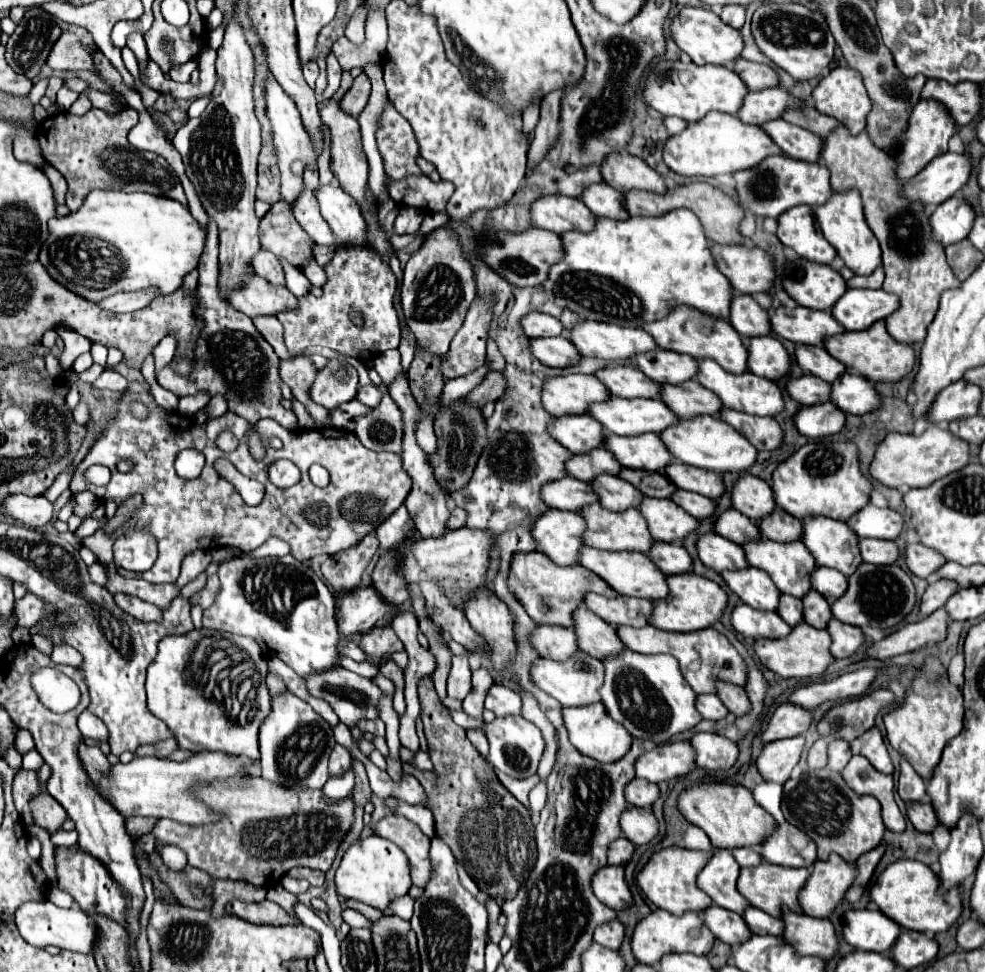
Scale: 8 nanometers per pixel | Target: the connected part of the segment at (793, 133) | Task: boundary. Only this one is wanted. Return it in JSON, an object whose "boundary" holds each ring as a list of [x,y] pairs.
{"boundary":[[[773,119],[761,125],[767,135],[779,145],[779,149],[793,157],[793,159],[801,159],[801,161],[817,161],[819,159],[819,151],[821,151],[821,137],[813,135],[807,129],[801,129],[797,125],[791,125],[783,119]]]}

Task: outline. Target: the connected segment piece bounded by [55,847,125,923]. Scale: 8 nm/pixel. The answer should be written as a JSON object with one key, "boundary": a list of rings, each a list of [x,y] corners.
{"boundary":[[[57,847],[55,863],[57,863],[59,889],[67,891],[83,911],[99,911],[99,913],[105,913],[107,917],[123,923],[123,911],[125,911],[123,893],[121,893],[119,885],[113,881],[113,877],[107,873],[107,869],[97,859],[93,859],[91,855],[85,855],[79,849]]]}

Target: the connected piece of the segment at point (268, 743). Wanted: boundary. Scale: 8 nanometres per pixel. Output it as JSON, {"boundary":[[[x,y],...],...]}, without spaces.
{"boundary":[[[287,693],[271,699],[273,711],[259,729],[261,777],[289,789],[321,789],[327,781],[327,761],[337,745],[331,725],[305,701]]]}

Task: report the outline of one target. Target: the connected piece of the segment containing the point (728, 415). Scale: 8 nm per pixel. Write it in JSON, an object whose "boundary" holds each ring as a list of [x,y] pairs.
{"boundary":[[[721,409],[719,419],[735,427],[757,451],[773,451],[783,441],[783,431],[775,419],[745,415],[733,409]]]}

